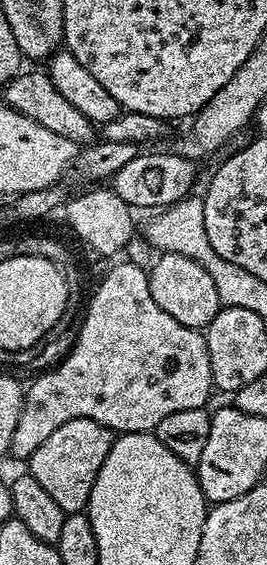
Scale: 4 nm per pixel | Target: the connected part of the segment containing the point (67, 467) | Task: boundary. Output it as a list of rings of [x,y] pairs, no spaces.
[[[67,420],[63,428],[59,428],[48,440],[43,440],[39,448],[27,459],[27,472],[68,514],[80,514],[89,505],[91,488],[95,484],[95,476],[99,476],[99,468],[103,468],[103,460],[113,447],[114,431],[108,430],[95,420]]]

